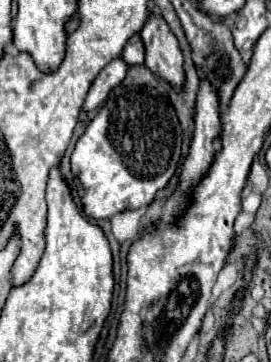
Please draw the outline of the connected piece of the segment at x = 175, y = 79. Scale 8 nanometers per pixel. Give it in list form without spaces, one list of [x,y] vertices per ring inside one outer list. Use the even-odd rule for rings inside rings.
[[[151,16],[139,36],[145,44],[145,66],[153,74],[167,80],[177,92],[181,92],[185,86],[183,54],[167,22],[163,18]]]

